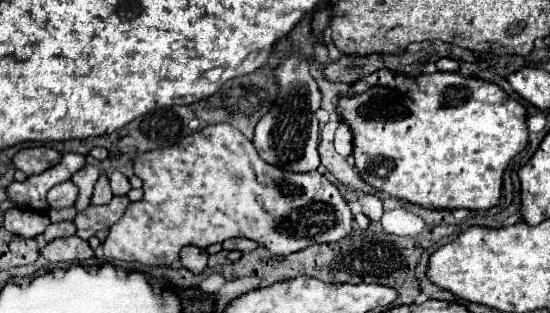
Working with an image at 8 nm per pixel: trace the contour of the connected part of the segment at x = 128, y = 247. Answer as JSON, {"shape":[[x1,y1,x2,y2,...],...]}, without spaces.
{"shape":[[228,123,208,125,184,137,178,145,152,149,138,155,134,159,134,175,144,183,144,197,142,201,130,203,124,217,110,227,104,241,106,259,138,261,144,265,170,265,178,259,184,245,206,249,208,245,224,243,230,237,246,237,266,247,270,253,288,255,314,245,316,237,318,243,332,243,340,241,352,231,354,217,334,183,330,183,318,171,292,173,268,165,258,157,254,143]]}

